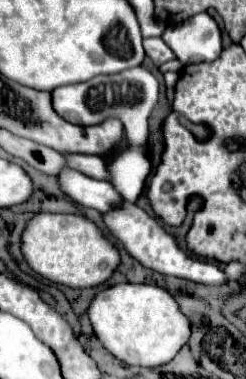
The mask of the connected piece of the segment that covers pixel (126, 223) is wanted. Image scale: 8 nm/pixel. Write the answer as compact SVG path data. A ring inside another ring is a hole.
M125 203L109 213L103 215L105 217L105 225L113 231L113 235L117 235L117 239L125 245L125 249L147 269L153 269L157 273L163 273L163 275L173 275L173 277L183 277L183 279L189 279L189 281L195 281L195 283L203 283L203 285L227 285L227 275L225 271L207 261L207 259L199 259L195 255L189 255L185 253L177 241L173 239L173 235L169 235L161 223L155 219L155 217L149 217L143 209L139 209L137 205L133 203Z

